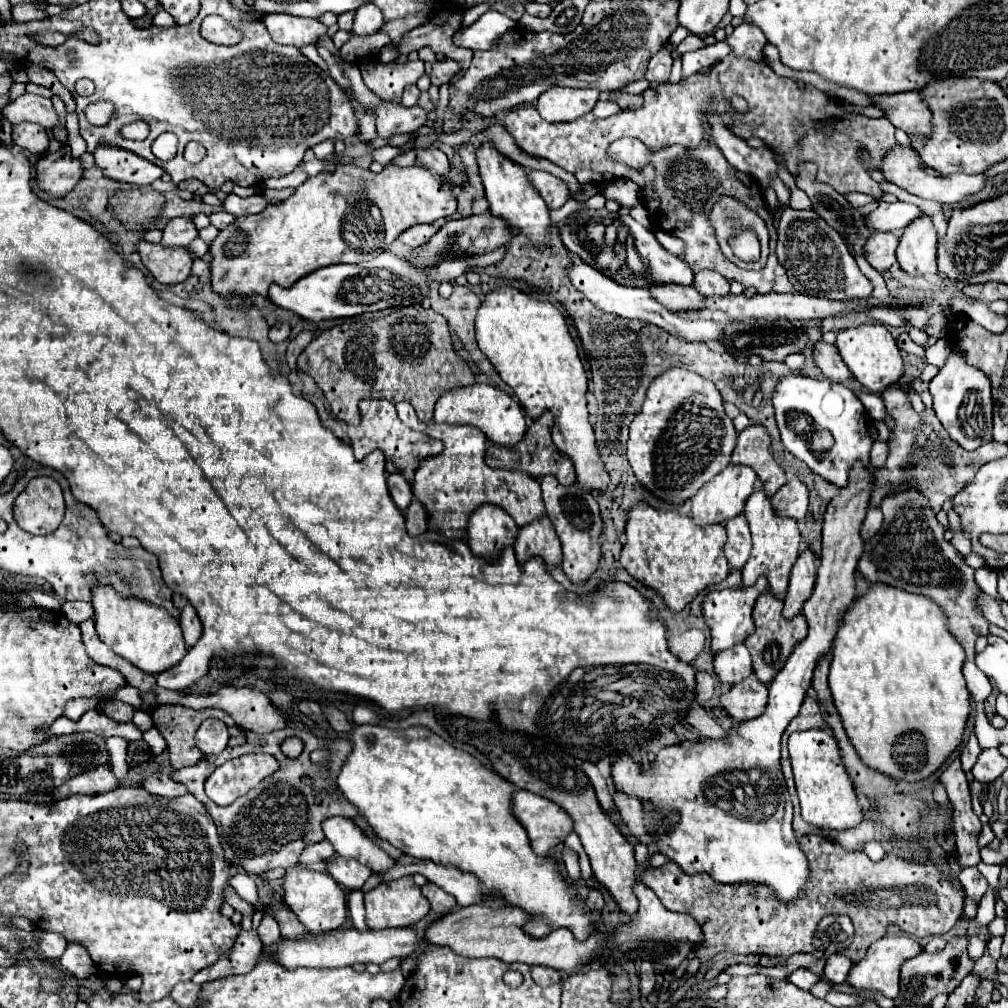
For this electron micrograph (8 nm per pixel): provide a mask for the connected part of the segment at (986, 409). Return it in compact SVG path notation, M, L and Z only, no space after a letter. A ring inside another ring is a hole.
M953 350L947 364L939 370L939 374L929 382L929 392L933 396L933 408L937 418L949 436L965 450L977 450L991 438L993 426L993 400L991 400L991 384L989 378L963 362L959 350Z

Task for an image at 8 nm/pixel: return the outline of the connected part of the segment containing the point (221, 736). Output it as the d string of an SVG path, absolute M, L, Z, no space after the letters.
M213 718L205 720L195 734L195 744L205 756L221 754L227 746L227 740L229 740L227 726L221 720L213 720Z

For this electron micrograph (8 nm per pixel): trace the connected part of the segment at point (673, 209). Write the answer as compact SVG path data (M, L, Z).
M621 138L609 146L609 156L613 160L625 162L635 170L643 170L649 164L655 168L655 180L651 186L641 188L641 200L649 212L649 218L657 228L683 240L685 250L683 254L679 254L679 258L685 260L693 272L705 268L717 270L721 276L729 280L737 280L745 288L747 286L757 288L759 294L771 292L777 256L769 256L765 268L761 270L741 270L721 254L721 248L717 244L715 228L709 222L709 210L713 208L713 200L719 200L721 196L731 196L735 200L741 200L749 210L757 212L759 218L769 228L773 228L773 212L765 204L763 188L759 186L759 182L753 176L733 168L715 144L709 146L709 142L701 142L697 148L673 144L673 146L663 146L655 152L649 150L645 144L641 144L637 138Z

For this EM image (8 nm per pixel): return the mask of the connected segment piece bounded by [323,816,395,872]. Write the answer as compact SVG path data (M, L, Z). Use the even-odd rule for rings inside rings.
M333 816L323 822L323 832L339 856L355 858L373 872L383 872L395 864L395 860L385 850L379 850L379 844L375 844L353 820Z

